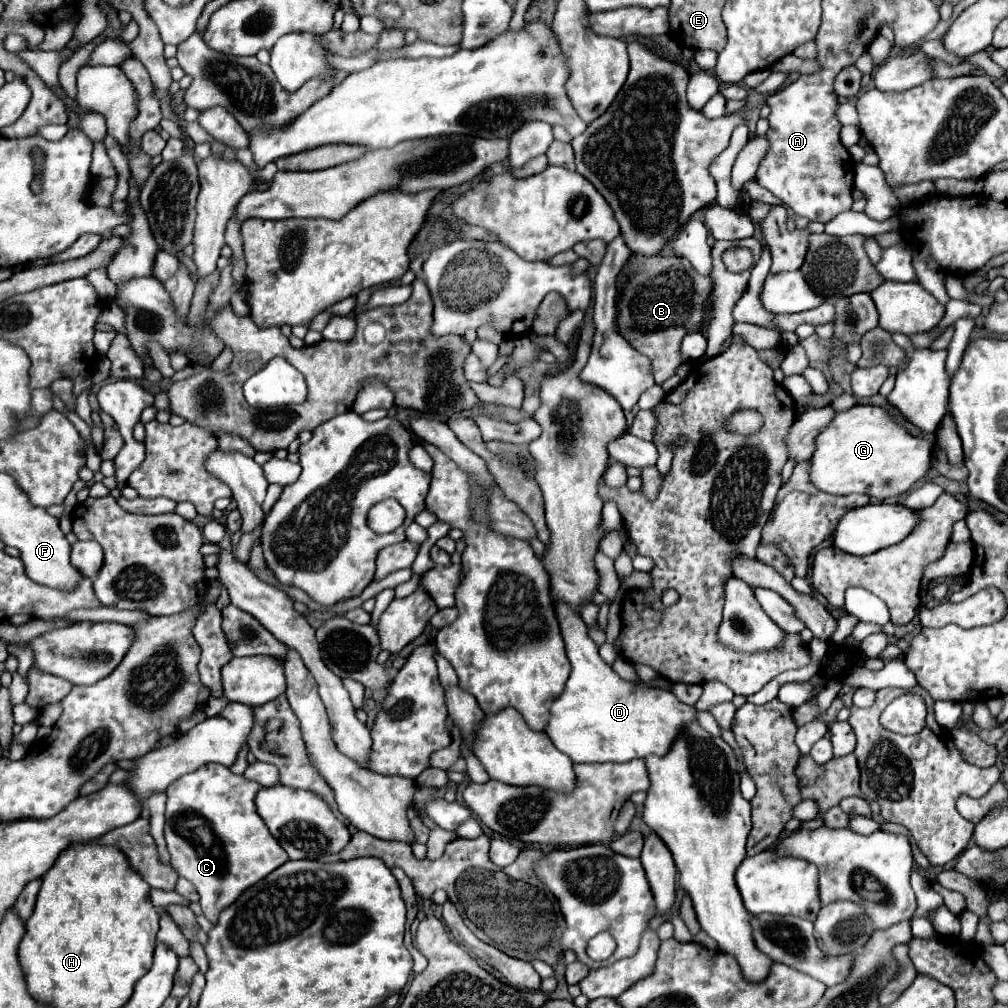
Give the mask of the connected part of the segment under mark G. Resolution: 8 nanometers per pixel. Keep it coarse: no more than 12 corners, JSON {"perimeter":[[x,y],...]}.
{"perimeter":[[879,406],[815,436],[811,482],[827,494],[901,496],[931,444]]}

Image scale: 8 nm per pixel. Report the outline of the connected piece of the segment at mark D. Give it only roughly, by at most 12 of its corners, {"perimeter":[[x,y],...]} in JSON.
{"perimeter":[[579,612],[545,728],[573,762],[665,756],[697,710],[621,680]]}

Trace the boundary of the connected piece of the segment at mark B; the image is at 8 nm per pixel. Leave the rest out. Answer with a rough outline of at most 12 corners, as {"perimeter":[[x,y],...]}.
{"perimeter":[[679,256],[643,258],[619,300],[619,334],[675,374],[705,328],[707,280]]}

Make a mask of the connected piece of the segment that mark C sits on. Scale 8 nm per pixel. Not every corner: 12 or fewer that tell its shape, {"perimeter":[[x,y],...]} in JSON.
{"perimeter":[[203,764],[167,788],[171,866],[215,924],[287,862],[257,782]]}

